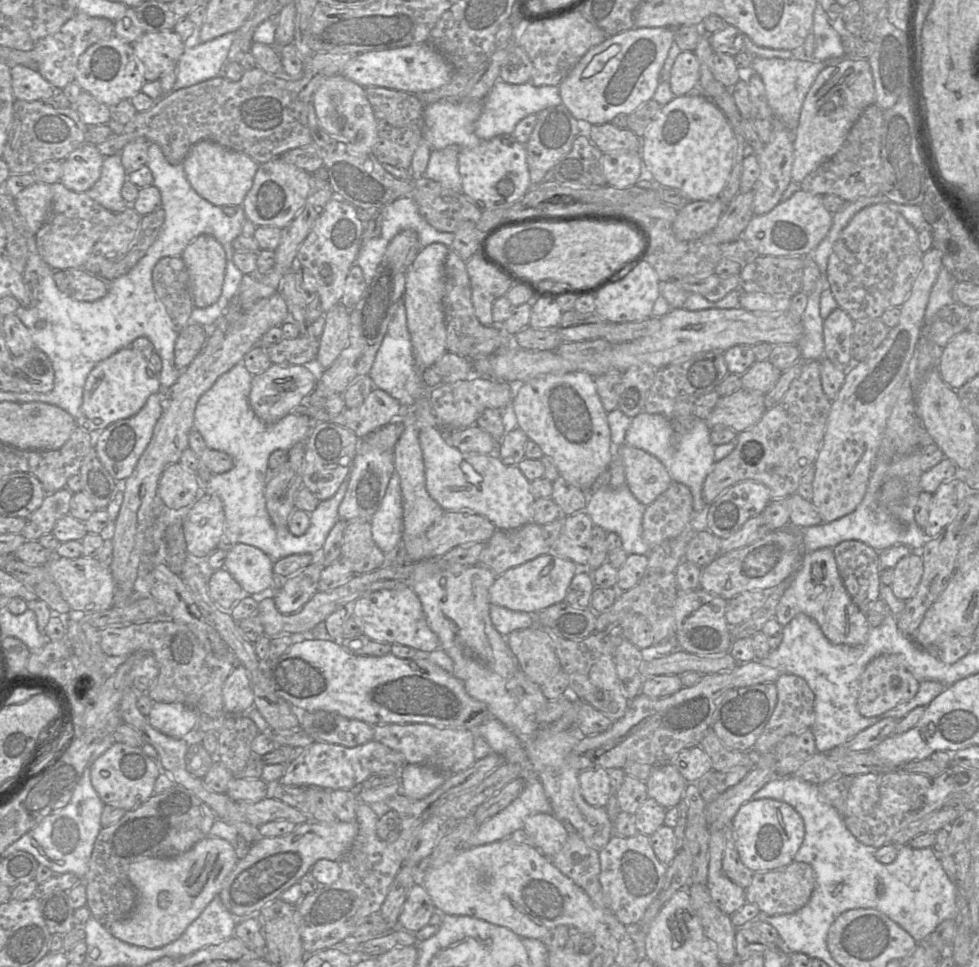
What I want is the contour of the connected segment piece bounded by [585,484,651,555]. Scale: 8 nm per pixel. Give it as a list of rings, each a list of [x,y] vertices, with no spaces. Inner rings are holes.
[[[627,485],[613,489],[611,487],[595,487],[589,493],[585,512],[591,517],[595,526],[607,532],[617,533],[622,540],[622,548],[630,554],[648,555],[651,546],[642,537],[642,520],[646,506],[639,502]]]

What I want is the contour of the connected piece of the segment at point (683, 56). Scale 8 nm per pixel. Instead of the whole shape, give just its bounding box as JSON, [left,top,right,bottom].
[670,52,699,97]

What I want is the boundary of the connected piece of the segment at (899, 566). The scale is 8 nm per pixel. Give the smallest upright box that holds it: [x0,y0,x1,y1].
[892,552,923,601]

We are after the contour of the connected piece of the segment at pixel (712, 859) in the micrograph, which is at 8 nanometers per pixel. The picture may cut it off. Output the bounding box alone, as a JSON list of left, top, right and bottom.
[706,829,747,915]

